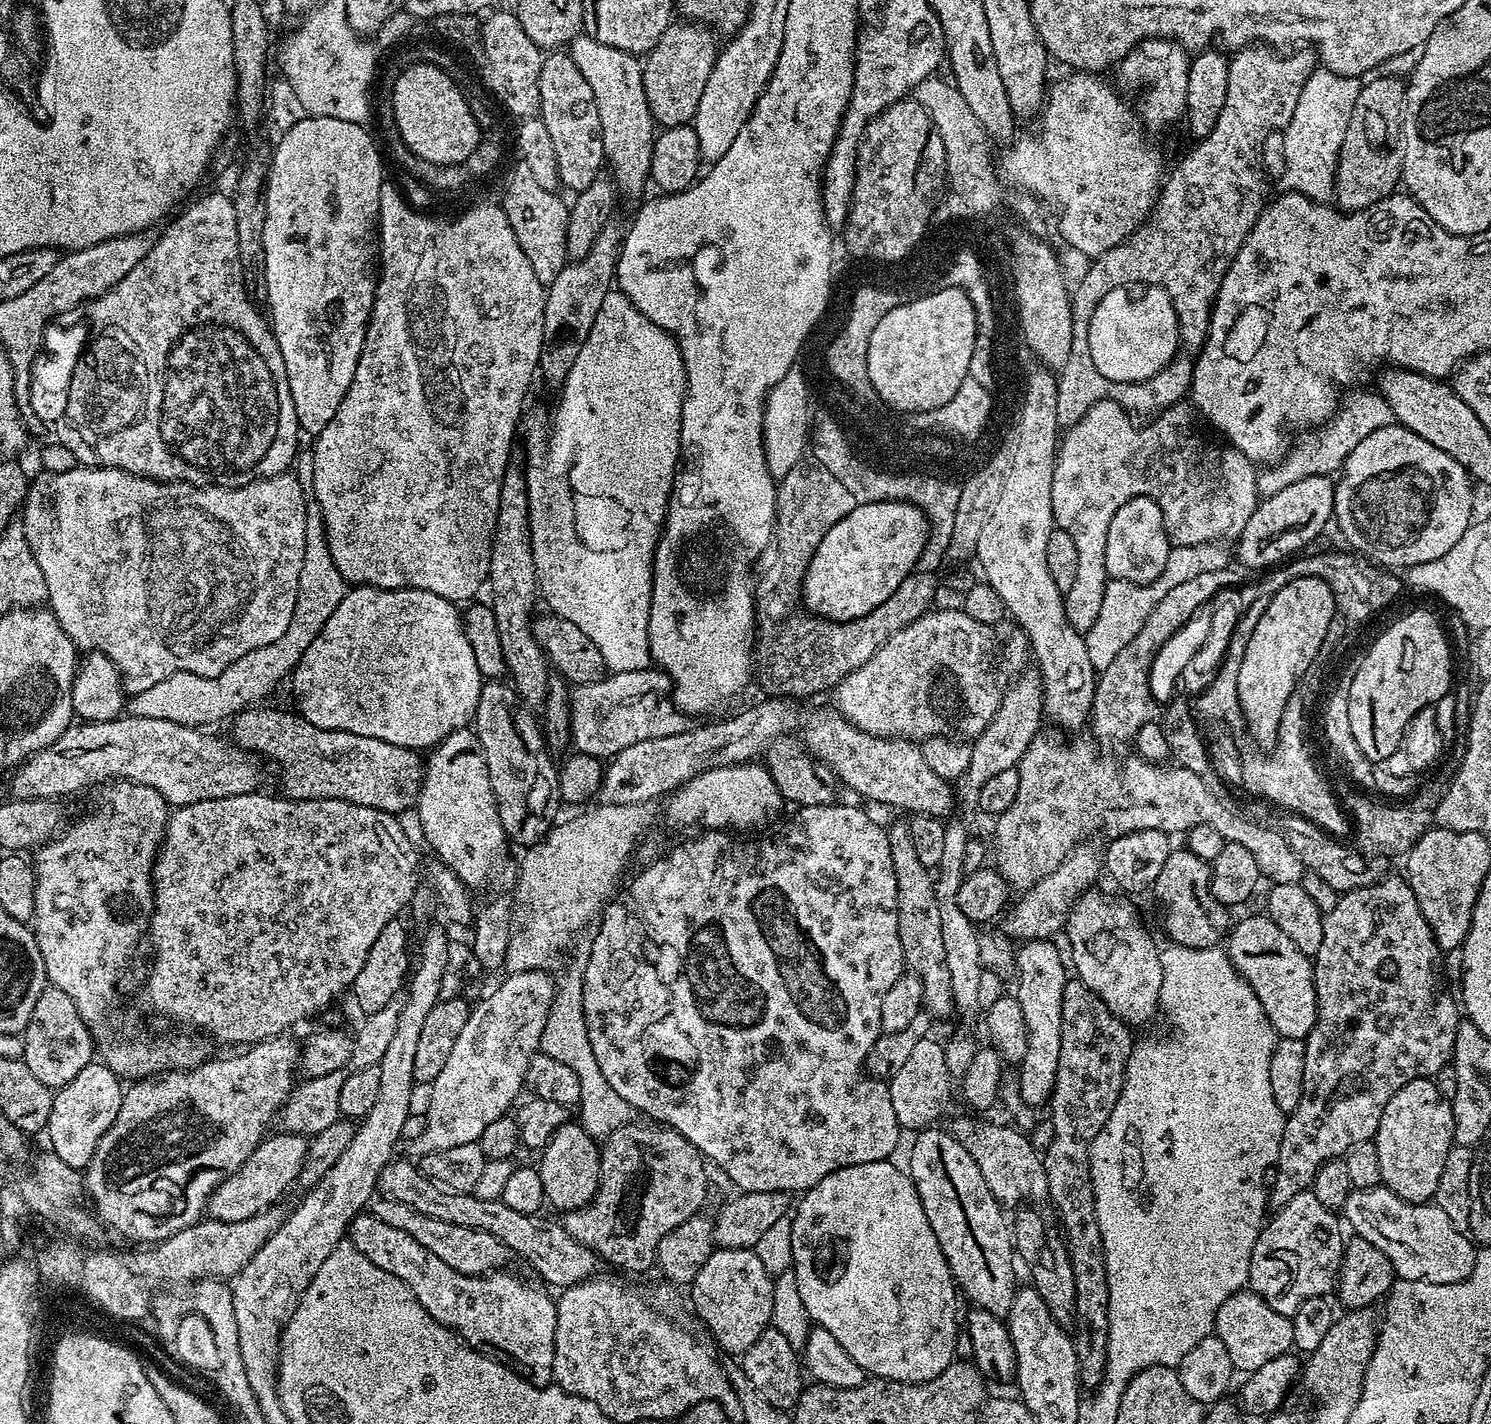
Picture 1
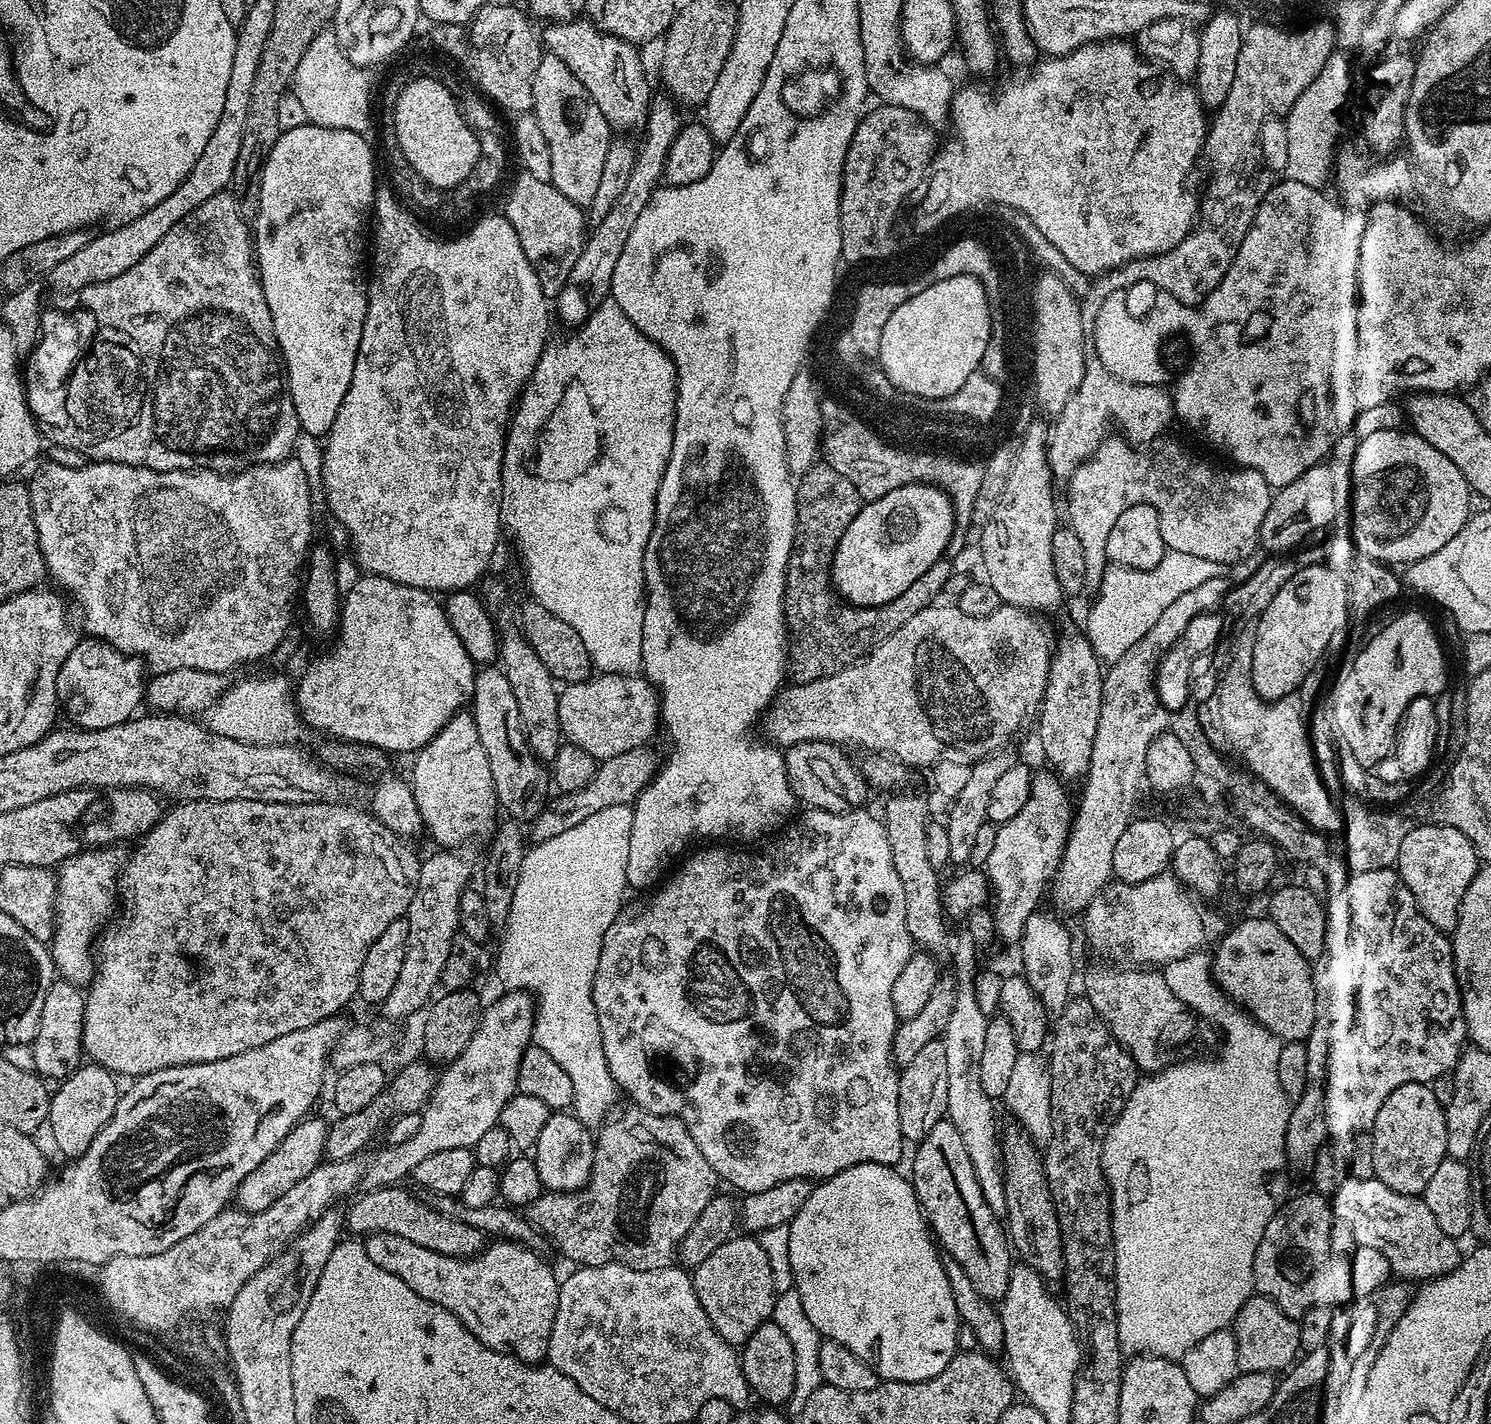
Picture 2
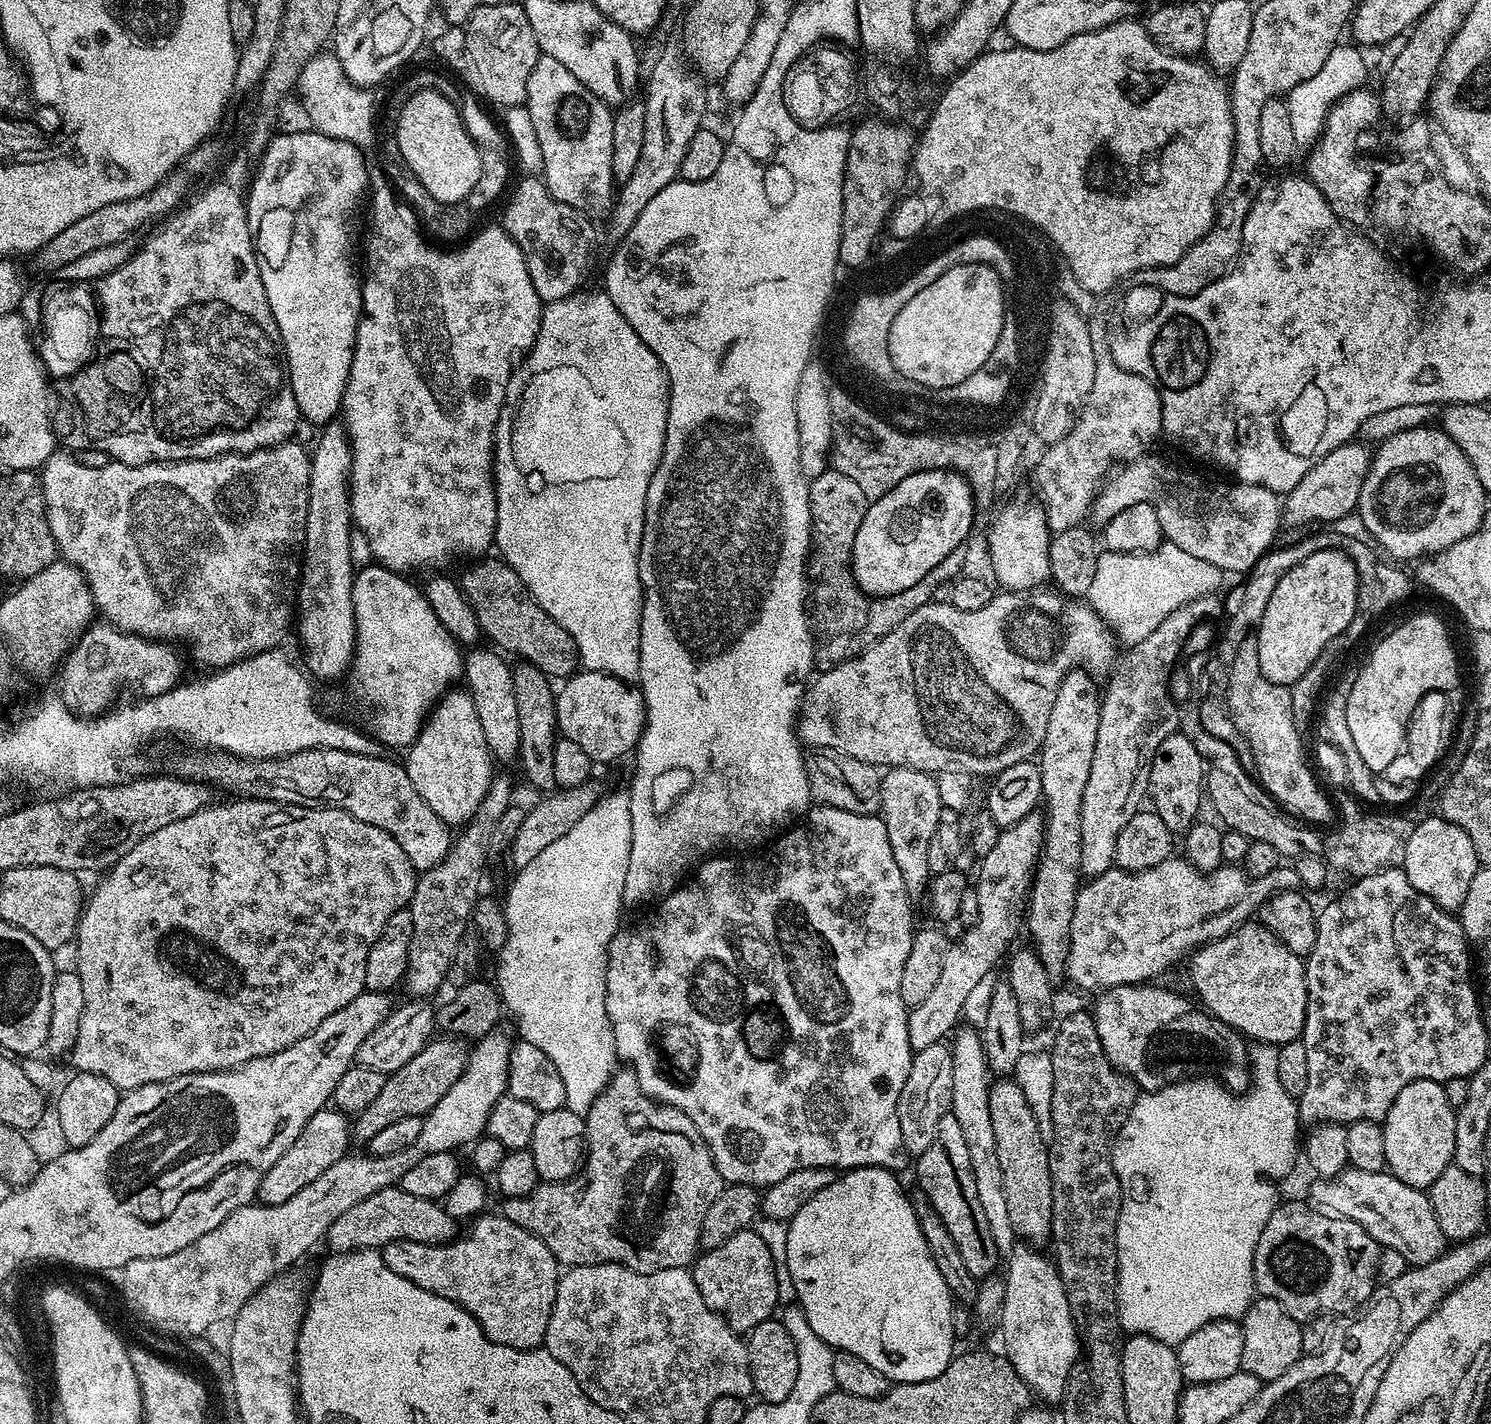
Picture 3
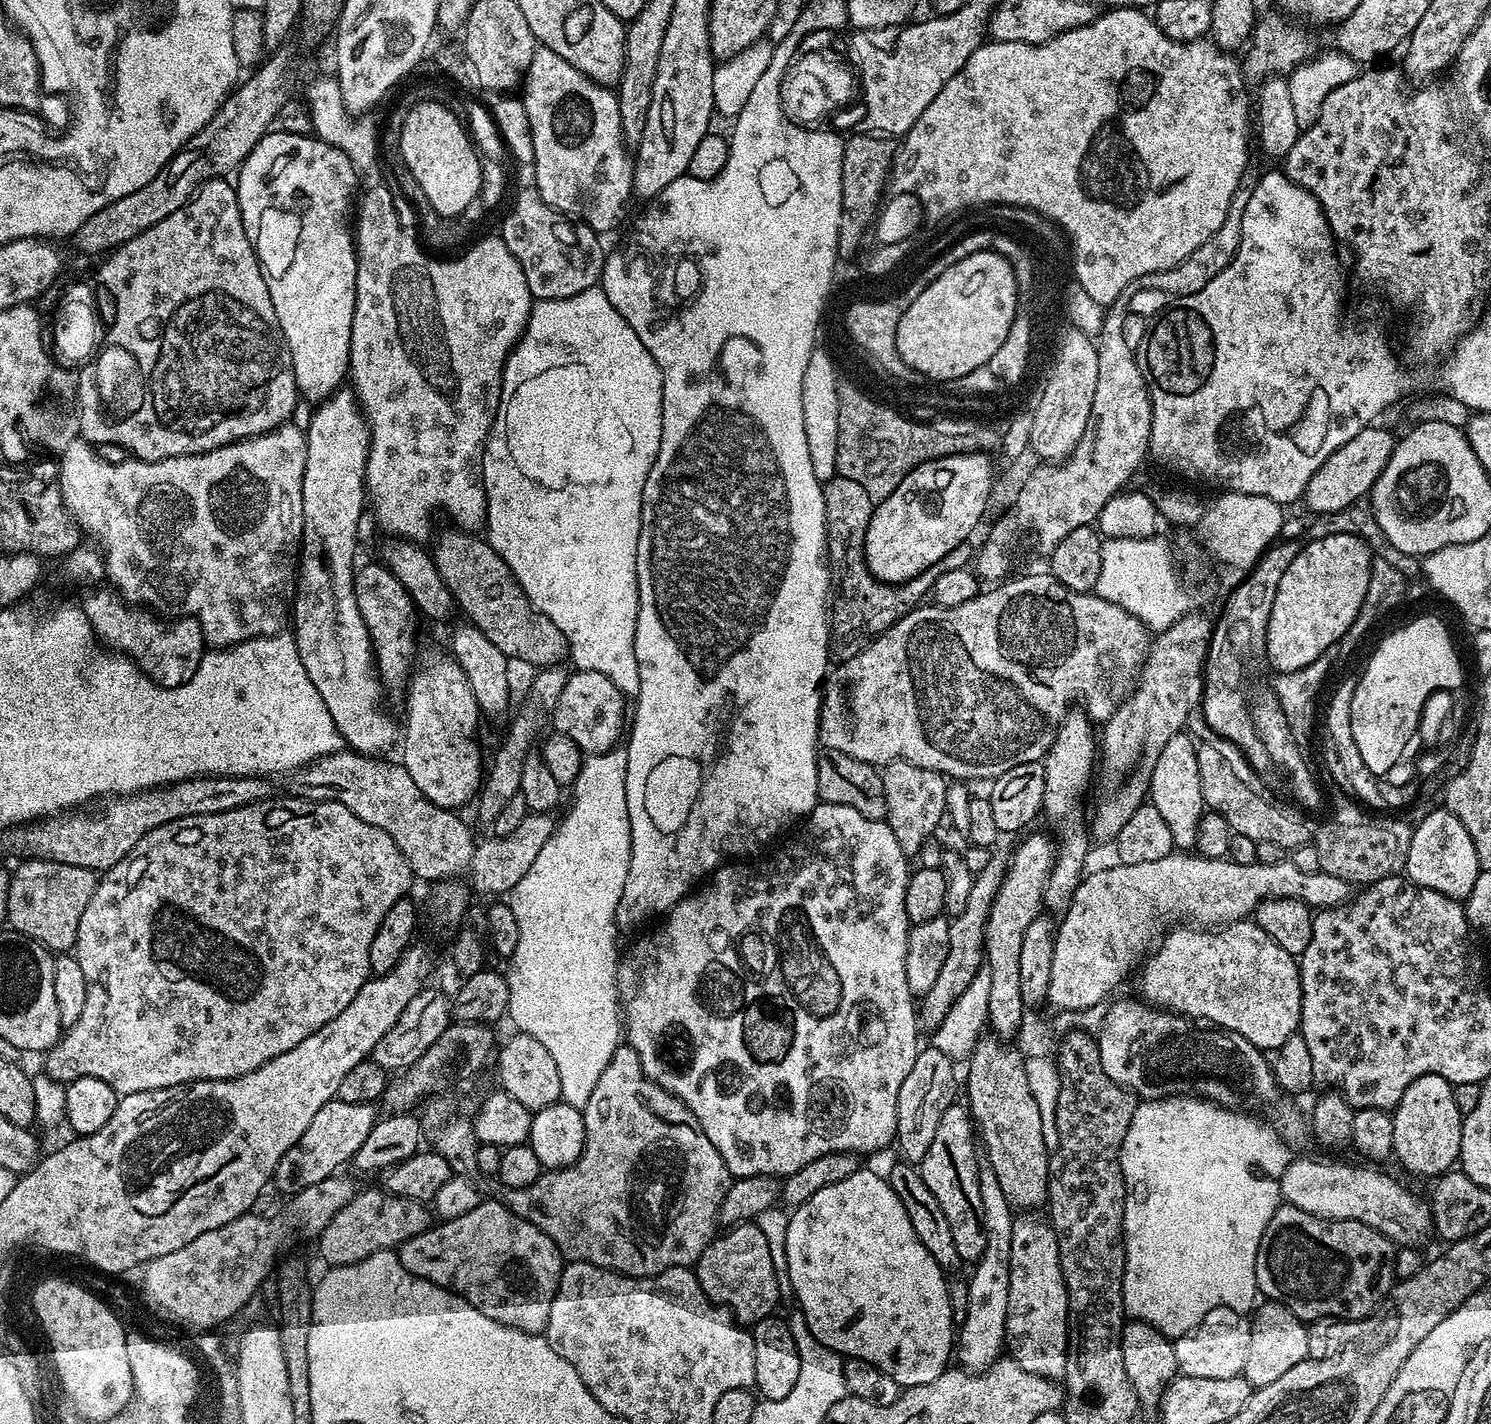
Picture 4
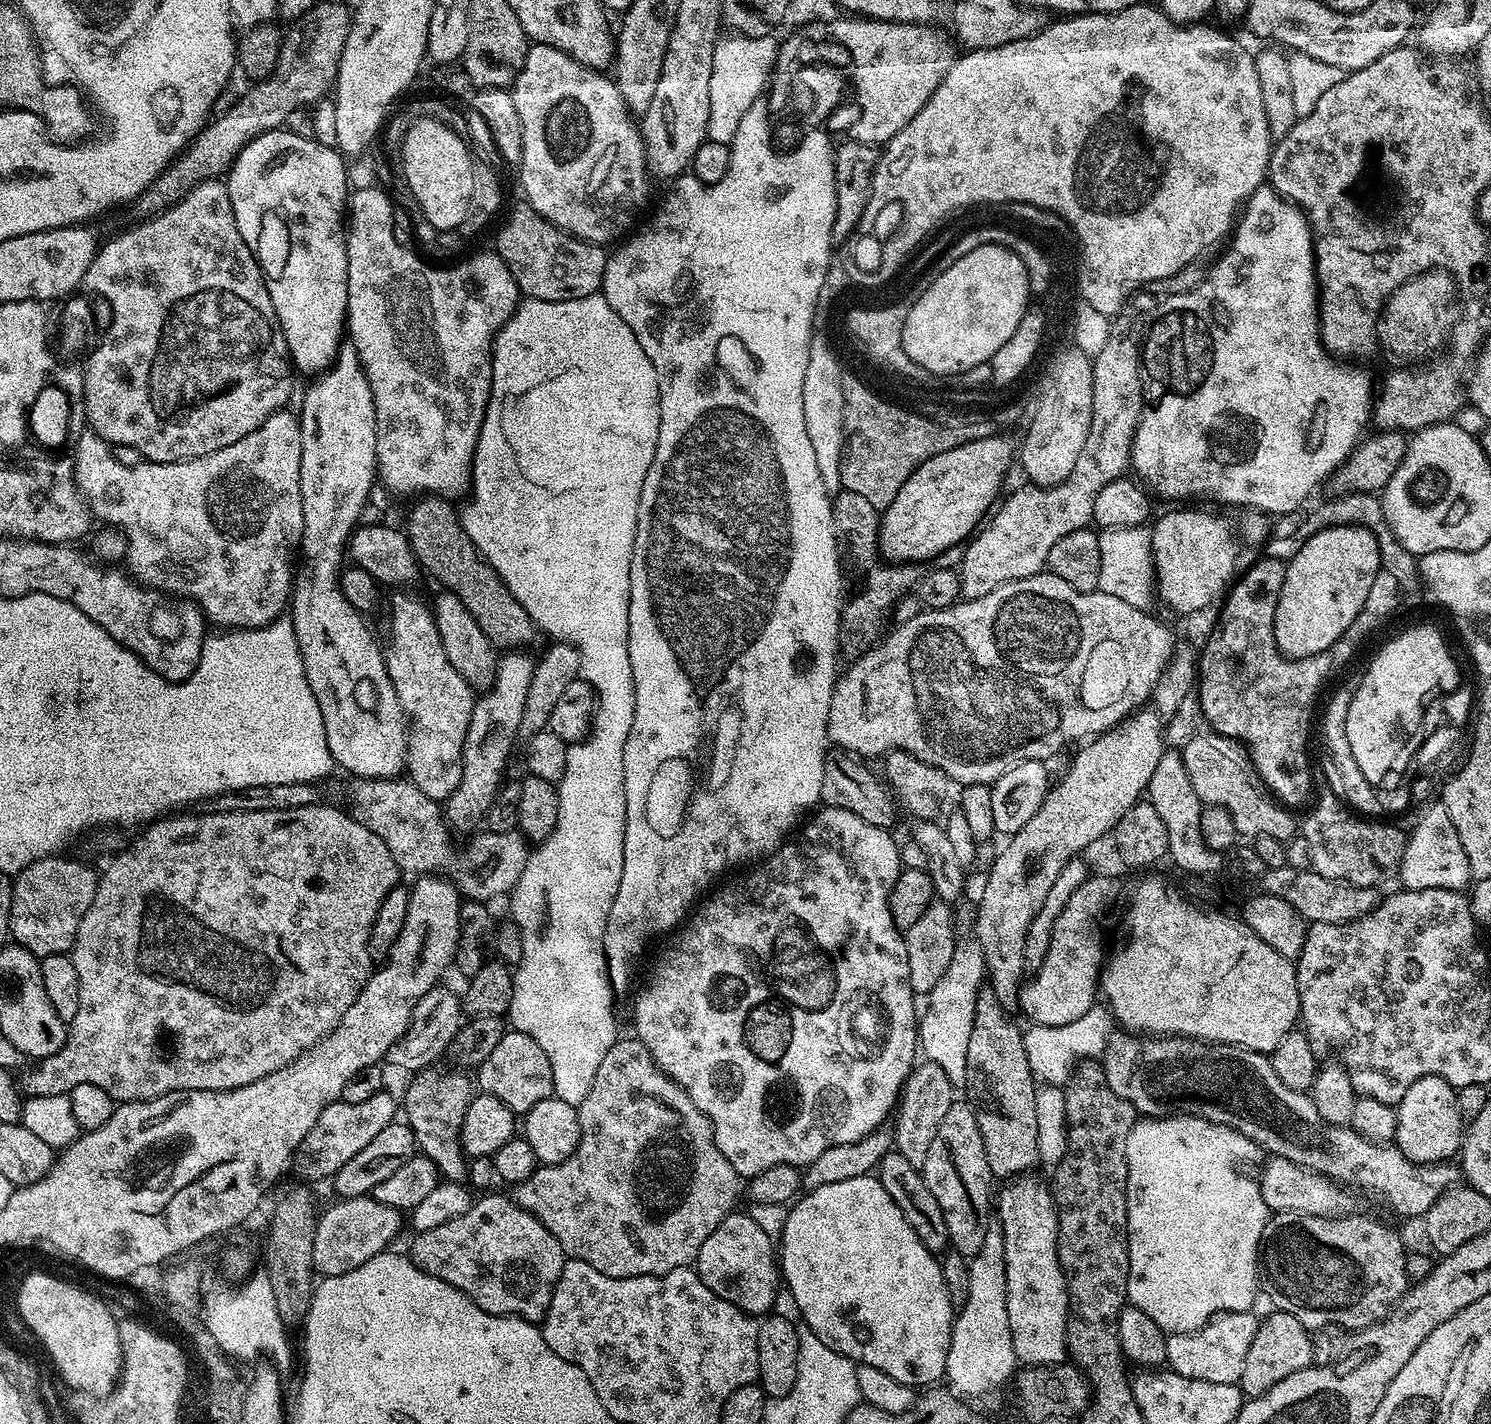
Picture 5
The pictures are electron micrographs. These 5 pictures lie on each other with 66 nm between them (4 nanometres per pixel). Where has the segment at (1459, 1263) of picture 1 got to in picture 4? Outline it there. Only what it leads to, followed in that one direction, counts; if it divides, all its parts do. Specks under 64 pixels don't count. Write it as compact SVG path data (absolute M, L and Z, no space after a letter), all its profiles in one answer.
M1293 1159L1292 1163L1278 1178L1280 1195L1283 1203L1292 1204L1298 1210L1306 1210L1306 1214L1314 1214L1323 1220L1357 1220L1374 1230L1378 1230L1396 1246L1420 1246L1427 1238L1428 1232L1433 1231L1432 1213L1429 1205L1424 1204L1408 1189L1402 1188L1396 1181L1391 1180L1372 1166L1354 1168L1346 1164L1323 1164L1320 1160Z

